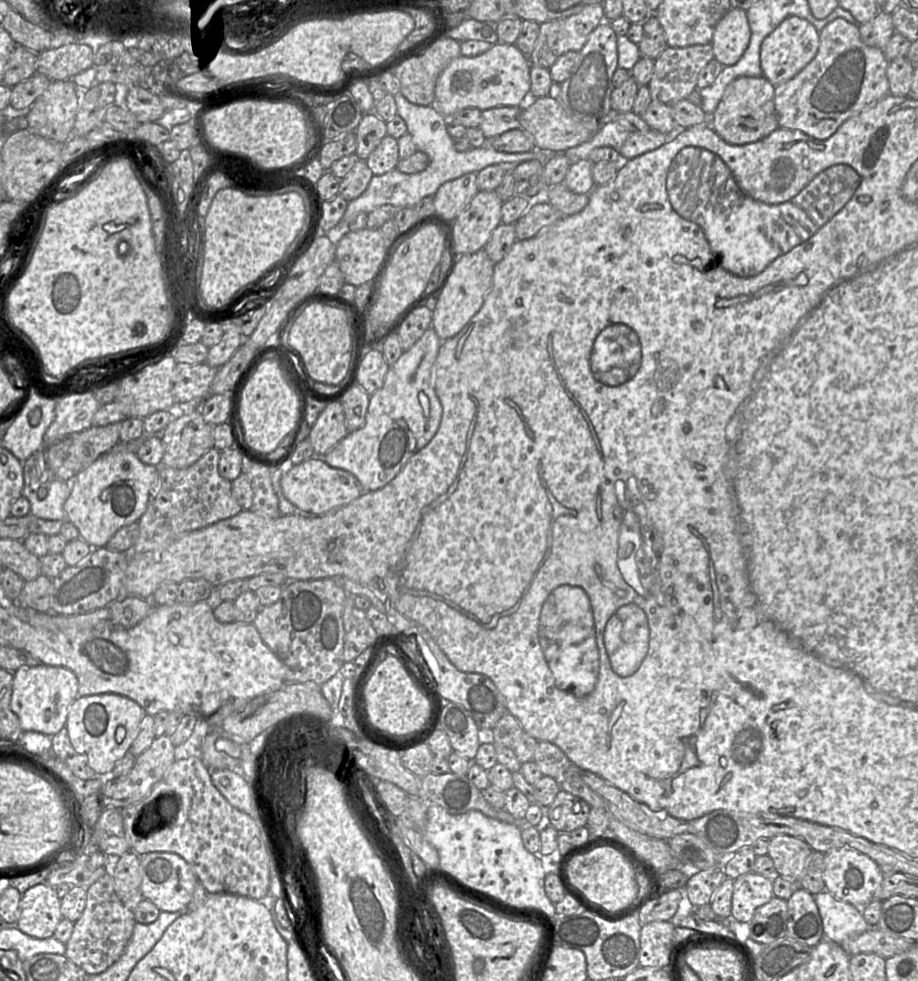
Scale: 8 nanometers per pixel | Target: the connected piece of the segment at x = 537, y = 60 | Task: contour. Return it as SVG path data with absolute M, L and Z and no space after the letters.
M594 3L567 18L539 24L539 35L529 56L530 64L549 69L564 53L579 52L590 33L604 20L603 4Z

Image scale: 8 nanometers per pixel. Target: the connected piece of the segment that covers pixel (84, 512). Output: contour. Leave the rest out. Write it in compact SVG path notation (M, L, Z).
M110 450L81 470L71 481L71 493L64 504L66 520L77 527L79 538L92 548L105 547L120 528L140 520L158 486L158 467L144 464L136 453L127 450Z

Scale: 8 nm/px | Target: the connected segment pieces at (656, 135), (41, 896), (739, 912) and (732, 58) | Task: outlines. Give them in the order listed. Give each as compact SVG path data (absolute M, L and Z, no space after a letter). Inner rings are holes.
M676 127L676 129L669 133L661 133L654 130L649 130L647 133L630 133L619 149L621 159L622 161L629 160L646 152L655 150L663 144L673 140L685 129L684 127Z
M38 884L22 895L17 928L26 935L37 939L52 937L62 919L61 899L54 887Z
M753 871L734 880L731 915L739 922L749 923L755 910L770 901L772 880Z
M731 8L715 26L711 45L714 58L724 66L737 63L749 45L751 30L746 11Z

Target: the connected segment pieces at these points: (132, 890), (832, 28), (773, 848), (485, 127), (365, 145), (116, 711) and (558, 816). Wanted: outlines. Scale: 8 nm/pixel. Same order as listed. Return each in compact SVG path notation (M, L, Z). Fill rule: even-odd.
M129 851L120 856L113 871L114 889L123 905L132 912L144 899L141 892L140 856Z
M843 18L831 21L819 32L819 48L813 60L792 79L775 86L779 127L799 130L817 140L828 139L847 119L889 93L888 64L882 49L862 42L857 24Z
M780 834L769 840L767 855L773 860L775 869L779 876L782 876L789 881L800 882L805 875L812 852L813 850L803 839L786 834Z
M494 107L483 110L478 128L487 140L504 132L520 128L521 107Z
M373 111L365 113L354 131L356 136L355 155L366 160L380 140L387 135L386 122Z
M120 694L78 696L70 705L65 727L75 751L87 756L89 766L96 773L109 777L117 762L130 749L145 714L136 701Z
M560 790L554 801L545 809L545 824L559 833L570 833L586 827L591 807L581 798Z

